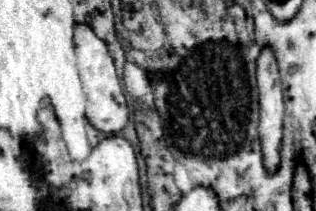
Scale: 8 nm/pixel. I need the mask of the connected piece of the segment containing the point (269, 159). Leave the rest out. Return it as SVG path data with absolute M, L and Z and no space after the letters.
M264 47L256 59L256 79L260 95L260 141L264 153L264 165L270 173L278 169L280 163L280 141L282 141L282 119L284 119L284 101L282 101L282 83L278 75L278 63L272 53L272 47Z

